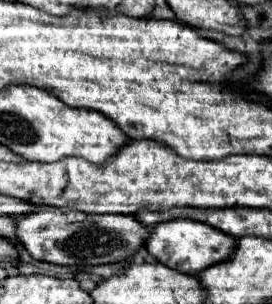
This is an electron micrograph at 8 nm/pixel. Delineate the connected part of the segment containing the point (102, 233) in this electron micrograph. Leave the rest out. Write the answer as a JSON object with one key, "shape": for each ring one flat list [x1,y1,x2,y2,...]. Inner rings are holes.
{"shape":[[43,208,39,212,17,218,17,236,21,244,29,250,35,260,45,260,51,264,113,264,131,260,133,254,145,246,145,238,149,238,147,226,139,224,135,216,115,216,115,214,85,214,71,208]]}

